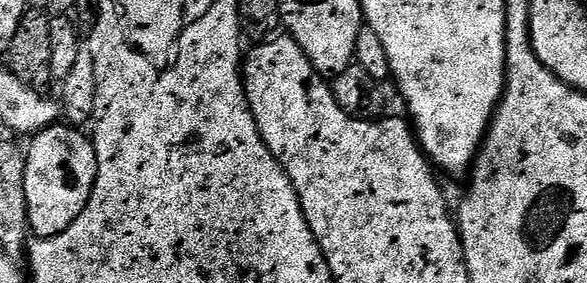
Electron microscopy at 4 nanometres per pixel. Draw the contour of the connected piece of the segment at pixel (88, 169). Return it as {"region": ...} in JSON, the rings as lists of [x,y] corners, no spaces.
{"region":[[[54,125],[32,136],[25,157],[25,196],[29,227],[37,239],[63,233],[89,204],[97,180],[97,154],[93,140],[76,126]]]}

